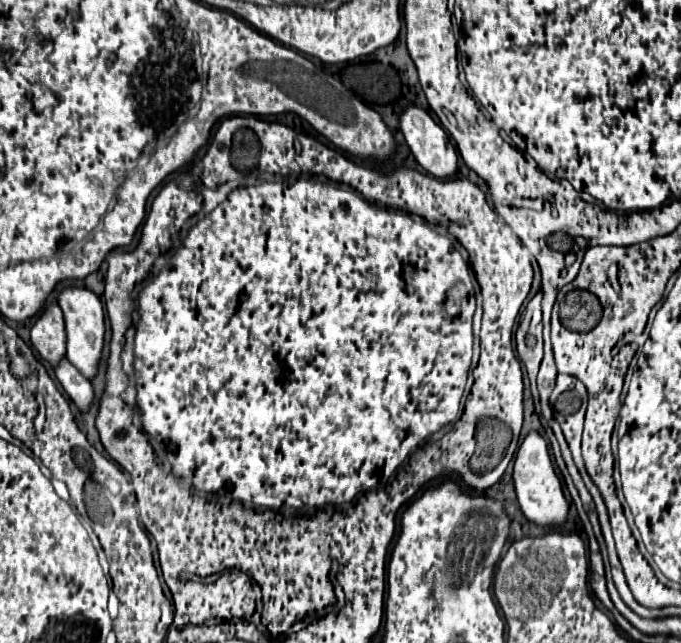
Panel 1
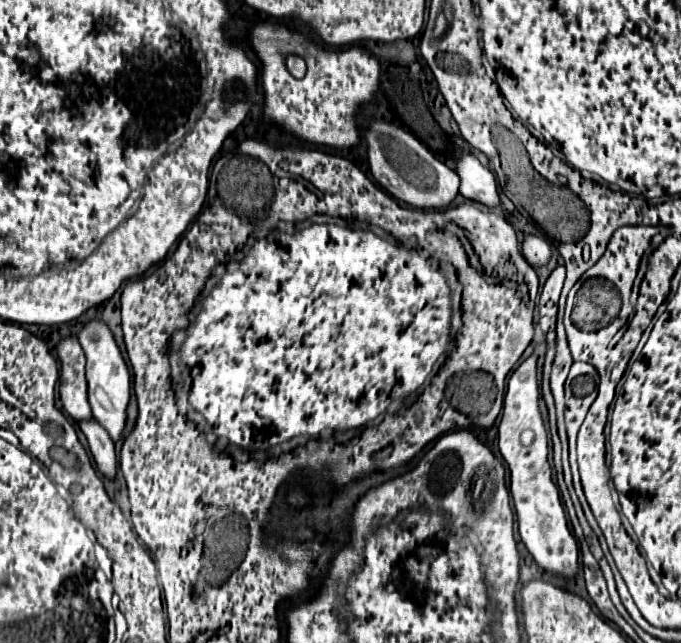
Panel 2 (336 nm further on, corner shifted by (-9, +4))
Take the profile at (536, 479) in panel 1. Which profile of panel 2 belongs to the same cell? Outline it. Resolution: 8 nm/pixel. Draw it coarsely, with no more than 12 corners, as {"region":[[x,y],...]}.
{"region":[[536,357],[510,375],[498,427],[520,537],[556,575],[578,543],[548,463]]}

